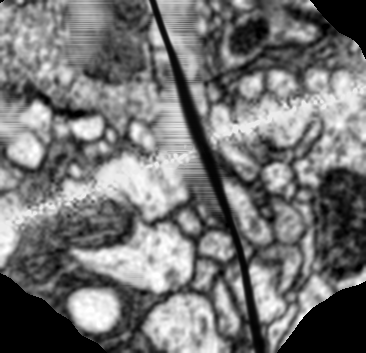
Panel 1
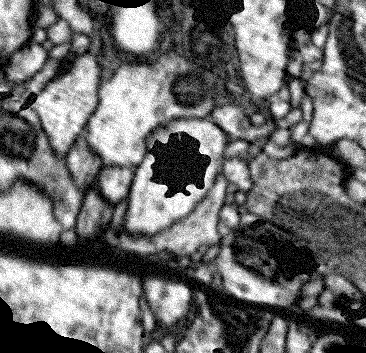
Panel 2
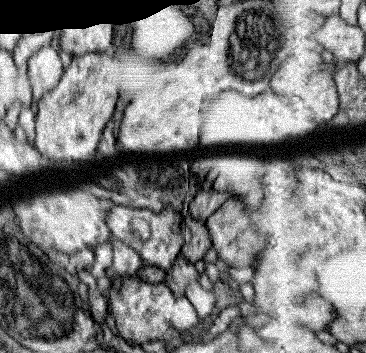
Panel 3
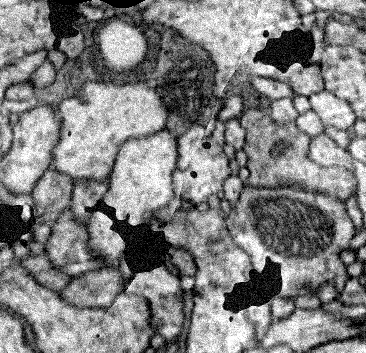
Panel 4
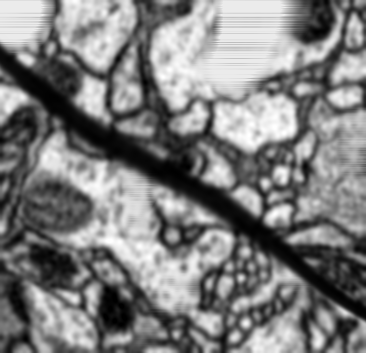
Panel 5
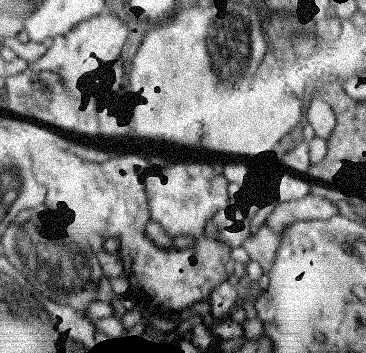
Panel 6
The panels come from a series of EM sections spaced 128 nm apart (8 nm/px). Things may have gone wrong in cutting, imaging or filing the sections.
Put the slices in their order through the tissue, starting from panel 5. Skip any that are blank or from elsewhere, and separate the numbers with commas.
5, 6, 3, 1, 2, 4

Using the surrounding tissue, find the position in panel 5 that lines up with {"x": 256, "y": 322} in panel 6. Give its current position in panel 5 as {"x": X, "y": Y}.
{"x": 252, "y": 323}

